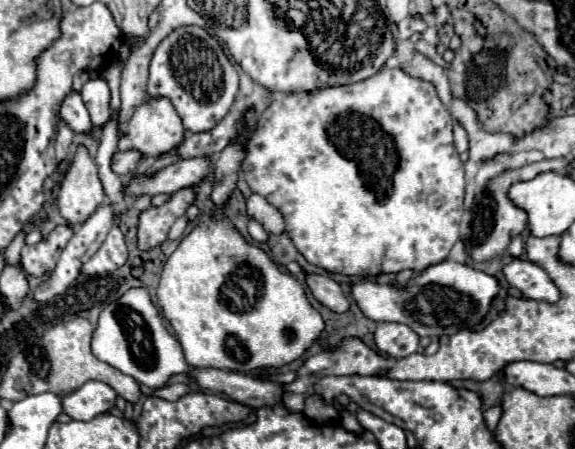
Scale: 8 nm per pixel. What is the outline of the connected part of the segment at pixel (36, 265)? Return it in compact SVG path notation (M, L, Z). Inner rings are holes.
M64 224L64 226L56 226L48 238L44 238L42 242L34 244L34 246L24 246L22 248L22 266L26 270L26 274L30 276L48 276L58 258L60 252L64 250L66 242L72 238L74 234L74 226L72 224Z

